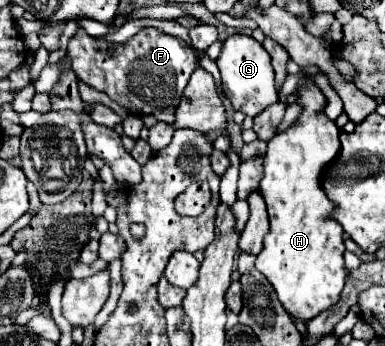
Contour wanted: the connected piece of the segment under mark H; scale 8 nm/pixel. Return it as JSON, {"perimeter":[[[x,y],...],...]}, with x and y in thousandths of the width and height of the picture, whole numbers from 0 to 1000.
{"perimeter":[[[808,217],[782,223],[761,275],[787,321],[756,367],[699,402],[683,460],[688,506],[673,552],[694,587],[704,662],[668,737],[668,777],[704,812],[735,887],[756,910],[803,928],[829,899],[855,893],[881,870],[901,806],[891,760],[891,662],[860,633],[875,592],[865,592],[834,546],[834,500],[881,442],[881,373],[844,332],[849,280]]]}

